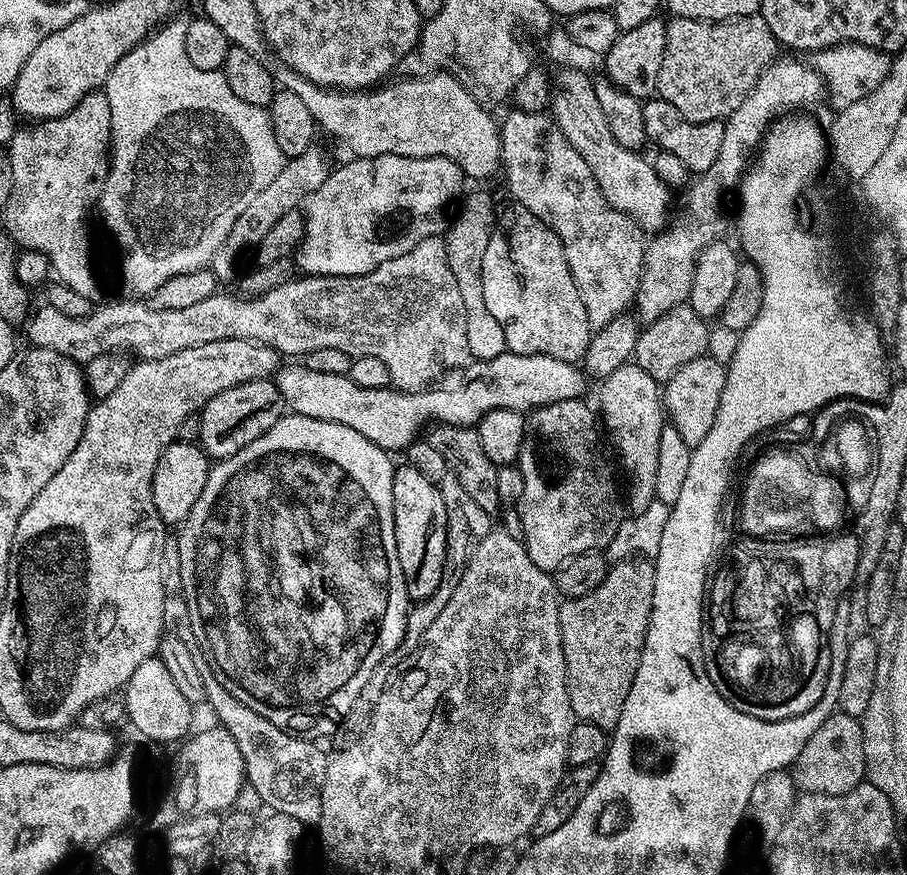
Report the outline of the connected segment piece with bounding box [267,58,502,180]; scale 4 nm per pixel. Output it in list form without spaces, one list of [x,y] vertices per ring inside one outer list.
[[[279,60],[267,61],[270,74],[276,79],[283,91],[296,95],[310,109],[310,118],[314,118],[321,133],[329,132],[336,140],[341,140],[356,158],[374,156],[405,156],[406,158],[450,158],[458,165],[465,177],[473,176],[484,180],[492,171],[501,167],[500,129],[498,120],[491,116],[489,109],[472,97],[454,76],[446,71],[408,76],[405,80],[396,80],[393,84],[373,87],[371,90],[345,90],[342,88],[323,88],[290,70]]]

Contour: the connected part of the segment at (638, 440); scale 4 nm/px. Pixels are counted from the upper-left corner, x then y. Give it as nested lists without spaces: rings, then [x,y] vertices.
[[[629,362],[618,366],[618,370],[614,370],[614,374],[610,374],[604,379],[599,388],[600,408],[598,404],[598,412],[602,417],[607,439],[610,444],[610,439],[612,439],[612,444],[616,447],[616,452],[620,455],[625,470],[628,471],[628,484],[626,480],[627,507],[633,513],[643,512],[652,500],[656,499],[654,477],[658,470],[658,438],[662,438],[662,430],[666,423],[666,409],[662,399],[661,385],[653,376],[646,374],[646,370],[642,370],[642,366],[638,366],[635,362]]]

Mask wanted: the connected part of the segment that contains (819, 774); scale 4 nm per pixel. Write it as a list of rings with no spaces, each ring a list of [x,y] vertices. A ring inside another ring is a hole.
[[[836,710],[810,734],[810,740],[802,746],[790,773],[795,787],[807,794],[846,794],[854,786],[865,783],[864,751],[862,750],[862,726],[857,717]]]

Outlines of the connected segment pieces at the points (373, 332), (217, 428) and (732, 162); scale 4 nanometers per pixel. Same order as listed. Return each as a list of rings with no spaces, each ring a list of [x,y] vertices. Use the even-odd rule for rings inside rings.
[[[428,236],[418,242],[418,246],[406,250],[406,254],[390,258],[390,262],[382,262],[382,266],[361,276],[301,275],[266,290],[260,296],[233,296],[217,294],[194,306],[185,306],[183,310],[162,310],[136,298],[124,298],[128,300],[101,303],[93,307],[89,316],[82,318],[70,318],[68,314],[62,314],[62,310],[41,306],[27,321],[27,343],[77,362],[87,362],[105,354],[136,355],[137,361],[157,360],[178,350],[215,340],[253,340],[255,344],[270,346],[288,358],[302,358],[310,350],[341,348],[354,358],[369,356],[386,362],[386,370],[390,370],[392,379],[391,387],[399,388],[401,392],[420,392],[435,384],[446,370],[459,368],[470,360],[466,346],[466,306],[462,306],[462,293],[458,290],[458,282],[454,282],[454,273],[448,265],[448,255],[440,236]]]
[[[275,379],[251,380],[230,386],[214,394],[214,398],[210,398],[210,402],[200,409],[198,443],[213,461],[225,460],[238,454],[238,450],[250,446],[254,438],[262,438],[262,434],[266,434],[266,430],[270,430],[270,426],[274,426],[274,422],[278,422],[285,412],[284,399]]]
[[[777,58],[758,78],[754,90],[746,94],[742,106],[738,106],[738,110],[734,110],[724,120],[722,146],[719,147],[718,156],[711,163],[710,170],[699,173],[691,181],[687,189],[688,204],[681,206],[680,213],[678,208],[674,219],[663,232],[655,233],[647,241],[644,249],[644,273],[640,276],[634,301],[634,312],[641,325],[654,322],[659,316],[666,314],[666,310],[687,301],[690,286],[694,282],[696,259],[707,244],[721,239],[727,228],[729,231],[729,217],[728,220],[724,217],[724,199],[731,188],[733,191],[739,185],[750,157],[761,147],[769,124],[797,110],[812,110],[808,108],[814,107],[819,102],[820,95],[823,97],[825,92],[826,81],[818,75],[811,63]]]

